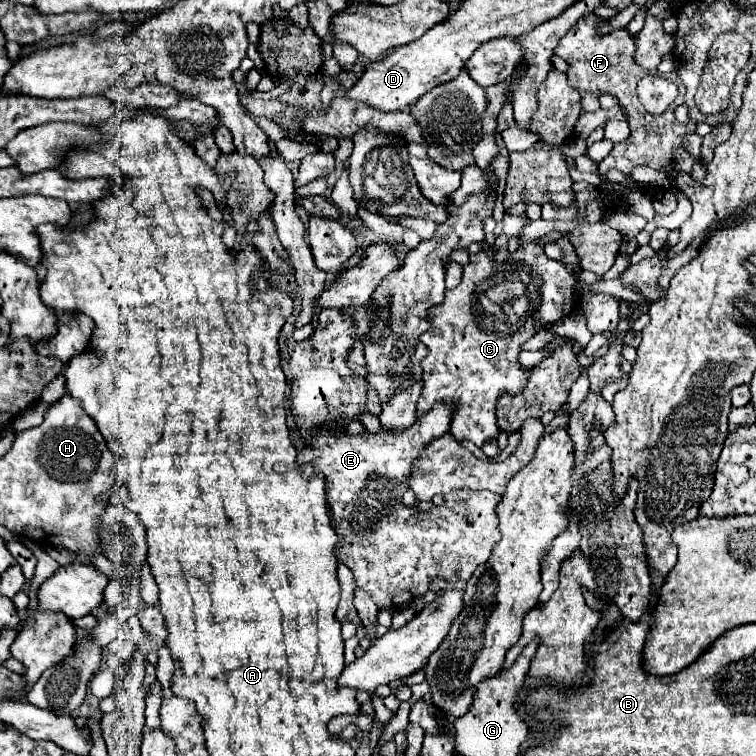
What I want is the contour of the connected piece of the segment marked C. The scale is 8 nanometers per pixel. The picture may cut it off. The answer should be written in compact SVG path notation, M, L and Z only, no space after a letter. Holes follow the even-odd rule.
M504 235L496 237L492 245L496 259L488 259L488 255L480 249L470 255L470 263L464 267L462 283L454 289L446 289L444 301L436 303L428 309L428 321L430 329L422 333L420 341L428 347L426 357L420 361L422 367L422 381L424 389L418 399L418 413L424 415L426 409L430 409L436 401L446 399L456 403L456 411L452 417L450 433L456 441L470 439L478 447L484 443L498 439L498 425L496 425L496 401L500 395L518 395L526 387L526 381L530 377L530 369L522 367L518 361L518 355L522 351L522 345L542 327L550 327L556 323L562 323L568 315L572 315L578 309L578 289L576 281L578 277L566 269L562 261L548 259L544 255L542 245L524 243L514 253L508 251L508 243ZM524 267L524 281L520 279L518 269Z

